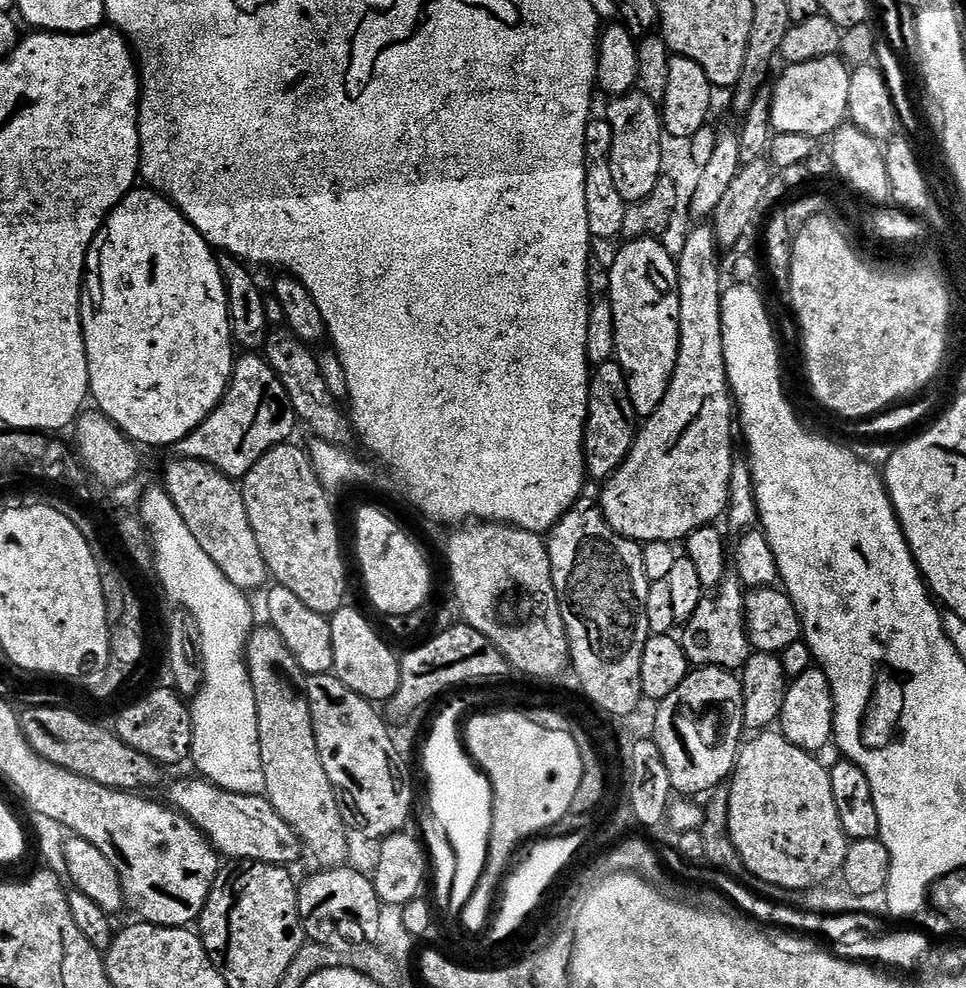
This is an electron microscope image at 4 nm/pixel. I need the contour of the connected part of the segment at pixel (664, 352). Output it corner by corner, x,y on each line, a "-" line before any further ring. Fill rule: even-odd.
656,238
629,239
616,256
612,269
608,272
608,294
606,300
612,304
614,314
614,342
616,353
614,360
620,364
628,380
630,402
637,417
647,418
658,410
662,398
666,398
666,390
670,386
670,378
674,374
674,366
678,358
678,342
680,341
680,274
677,261
667,252

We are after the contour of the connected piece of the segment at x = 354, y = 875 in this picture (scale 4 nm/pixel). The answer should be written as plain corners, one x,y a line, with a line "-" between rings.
347,865
319,869
313,873
304,882
302,880
297,887
300,920
311,941
321,939
320,928
326,927
328,920
334,915
352,916
368,926
374,926
377,923
381,903
376,887
373,886
371,877
367,873
362,874

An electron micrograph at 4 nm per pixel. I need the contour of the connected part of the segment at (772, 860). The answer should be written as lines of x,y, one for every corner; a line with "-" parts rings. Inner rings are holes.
764,730
752,741
745,743
741,747
740,755
736,757
736,766
730,777
728,788
730,790
729,800
729,838
732,839
742,862
745,864
747,871
764,883
764,886
774,885
786,888
810,888
816,884
822,884
832,875
839,873
846,862
846,854
850,839
844,832
843,824
839,820
838,806
835,805
834,791
831,789
831,774
827,767
816,761
817,757
813,753
807,752
806,749
800,749
792,741
788,741
780,730

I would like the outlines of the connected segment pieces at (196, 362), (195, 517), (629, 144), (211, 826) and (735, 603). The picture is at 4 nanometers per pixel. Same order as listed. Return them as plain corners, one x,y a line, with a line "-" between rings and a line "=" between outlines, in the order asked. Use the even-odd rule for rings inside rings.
133,190
129,192
128,195
112,209
111,214
109,214
105,220
102,233
92,240
92,244
88,248
87,262
85,264
85,277
82,285
84,299
80,306
80,320
83,322
84,345
86,346
86,354
88,355
88,387
90,389
91,399
93,401
96,399
95,407
103,412
113,424
117,424
129,440
140,446
145,446
144,444
172,444
172,446
176,446
179,445
182,438
189,436
191,432
193,432
193,430
196,429
198,425
217,408
217,406
219,406
220,399
224,396
225,390
228,389
228,384
232,378
232,367
236,361
236,353
234,354
236,346
232,339
232,328
229,325
227,294
224,289
223,276
220,273
220,262
217,253
208,245
208,243
205,242
202,238
202,234
198,234
198,230
194,230
194,226
181,214
180,209
177,208
171,200
152,190
143,190
144,192
140,191
141,190
=
175,459
164,468
164,488
168,491
165,493
174,502
178,514
182,514
182,522
190,526
190,534
198,538
198,546
210,554
214,566
245,594
263,589
269,583
270,573
246,514
241,485
201,460
=
643,90
630,91
624,96
609,99
607,103
608,128
612,131
607,154
608,165
614,174
614,186
618,186
618,194
622,194
622,198
628,205
636,204
651,194
662,177
662,112
657,101
=
180,780
168,792
167,803
188,817
202,830
205,838
221,857
228,856
232,862
255,862
257,864
279,864
293,866
302,856
300,836
274,810
268,797
261,794
251,796
220,788
210,780
=
726,578
714,594
701,601
693,616
683,625
684,636
679,637
689,665
698,668
726,668
735,673
743,670
754,654
748,637
748,624
744,620
745,595
746,589
739,579

